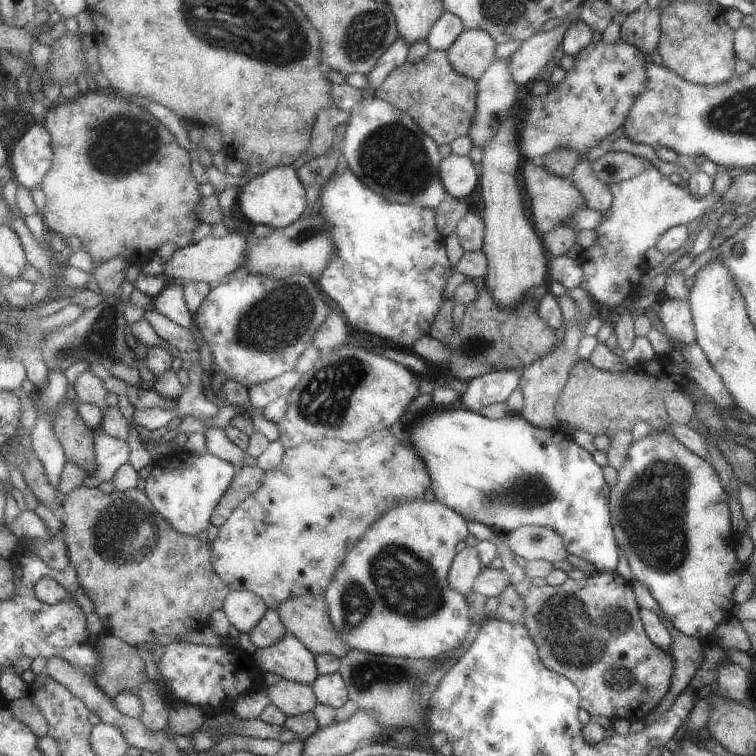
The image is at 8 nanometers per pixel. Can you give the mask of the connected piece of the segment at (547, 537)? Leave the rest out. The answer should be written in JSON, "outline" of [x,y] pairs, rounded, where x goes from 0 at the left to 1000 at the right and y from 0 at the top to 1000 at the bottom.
{"outline":[[[688,694],[668,705],[675,728],[697,742],[746,741],[753,734],[741,705],[724,696]]]}

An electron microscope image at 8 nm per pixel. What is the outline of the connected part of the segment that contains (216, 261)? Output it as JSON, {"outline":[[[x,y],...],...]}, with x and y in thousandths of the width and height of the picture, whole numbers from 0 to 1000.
{"outline":[[[315,307],[302,310],[298,313],[274,312],[262,323],[254,323],[249,328],[238,328],[233,339],[214,344],[212,339],[201,341],[193,352],[188,352],[188,360],[198,365],[217,365],[220,374],[239,370],[243,376],[247,373],[272,372],[283,376],[294,366],[307,364],[317,357],[321,351],[321,341],[325,339],[327,313]]]}

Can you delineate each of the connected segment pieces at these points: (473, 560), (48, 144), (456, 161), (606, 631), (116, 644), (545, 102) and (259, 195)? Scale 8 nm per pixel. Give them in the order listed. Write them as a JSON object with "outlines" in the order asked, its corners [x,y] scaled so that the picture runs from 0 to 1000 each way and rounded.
{"outlines":[[[[616,724],[599,738],[590,763],[591,774],[601,783],[616,788],[624,783],[638,753],[628,724]]],[[[45,163],[45,165],[30,173],[21,192],[13,204],[13,213],[20,228],[20,239],[25,247],[48,249],[54,246],[56,239],[66,228],[73,213],[73,198],[70,194],[70,180],[66,173],[56,163]]],[[[597,202],[582,213],[579,228],[591,257],[602,263],[619,266],[634,242],[634,221],[620,208]]],[[[802,755],[788,757],[774,766],[757,766],[751,763],[746,771],[734,775],[725,772],[720,775],[701,774],[698,786],[693,788],[692,796],[694,803],[690,825],[708,849],[717,876],[722,880],[722,884],[731,886],[734,890],[746,893],[751,899],[755,899],[759,903],[759,907],[765,909],[766,937],[775,939],[780,947],[802,947],[802,950],[806,950],[810,954],[813,954],[816,950],[825,950],[835,956],[849,954],[851,950],[856,948],[884,918],[892,886],[890,873],[886,864],[880,864],[877,860],[873,860],[858,847],[848,824],[845,813],[848,804],[841,796],[836,769],[820,765],[815,757],[807,758]]],[[[146,836],[130,844],[134,872],[127,880],[126,898],[151,926],[161,914],[200,899],[185,857]]],[[[817,52],[813,56],[784,54],[761,71],[759,89],[749,94],[746,106],[735,111],[733,118],[714,127],[694,126],[696,151],[690,169],[687,171],[687,198],[692,213],[717,217],[722,204],[735,197],[751,197],[770,205],[796,188],[807,189],[831,156],[833,144],[843,127],[856,118],[854,78],[839,60]]],[[[370,218],[356,224],[352,229],[336,233],[327,238],[325,246],[316,250],[313,261],[316,275],[325,291],[336,296],[353,296],[364,303],[377,300],[405,278],[405,262],[402,262],[402,246],[392,230],[386,218]]]]}

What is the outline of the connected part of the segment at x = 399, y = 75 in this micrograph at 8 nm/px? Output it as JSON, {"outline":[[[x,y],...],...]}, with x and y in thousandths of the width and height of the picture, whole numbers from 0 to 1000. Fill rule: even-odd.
{"outline":[[[571,67],[562,71],[553,82],[537,81],[522,90],[515,102],[496,119],[496,126],[530,147],[538,148],[548,161],[579,192],[595,190],[603,181],[619,177],[630,146],[631,107],[606,98],[587,67]]]}

